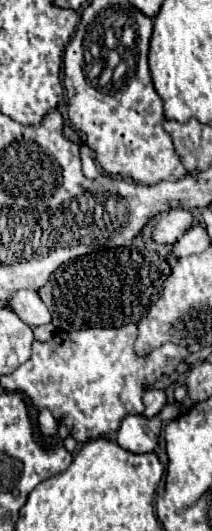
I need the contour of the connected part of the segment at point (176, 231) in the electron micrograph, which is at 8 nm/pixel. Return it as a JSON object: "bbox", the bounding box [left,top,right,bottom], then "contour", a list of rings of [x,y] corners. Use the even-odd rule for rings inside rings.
{"bbox":[151,208,193,244],"contour":[[[175,208],[159,216],[157,226],[153,228],[151,240],[157,244],[173,244],[177,238],[181,238],[193,224],[193,216],[189,210]]]}

